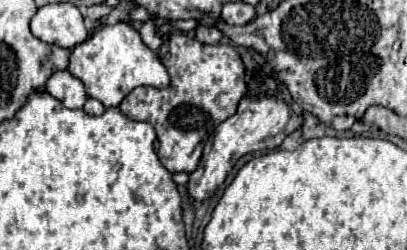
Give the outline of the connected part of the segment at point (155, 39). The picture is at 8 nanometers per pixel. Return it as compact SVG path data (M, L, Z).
M143 23L143 27L141 27L139 33L141 33L143 43L145 43L149 49L153 49L153 51L159 51L161 43L165 41L165 37L161 37L161 35L157 33L157 25L155 25L155 23Z

